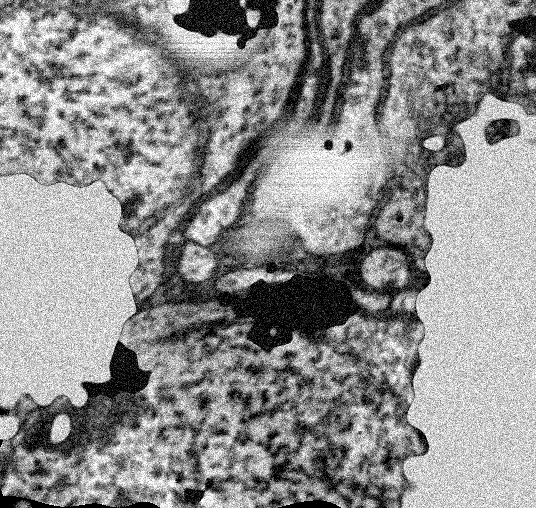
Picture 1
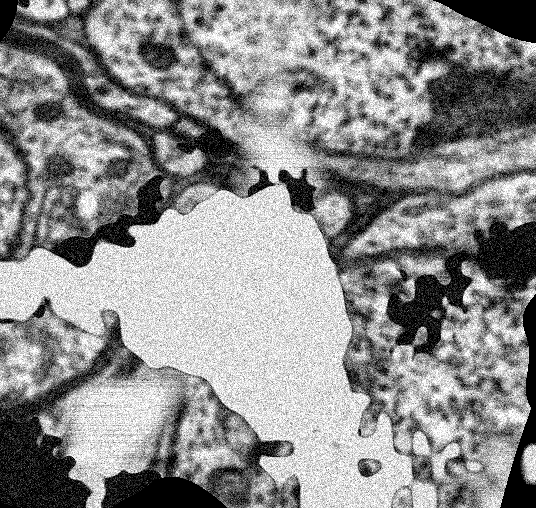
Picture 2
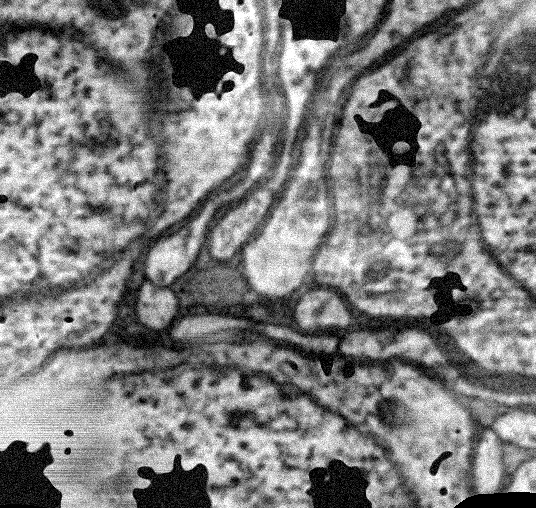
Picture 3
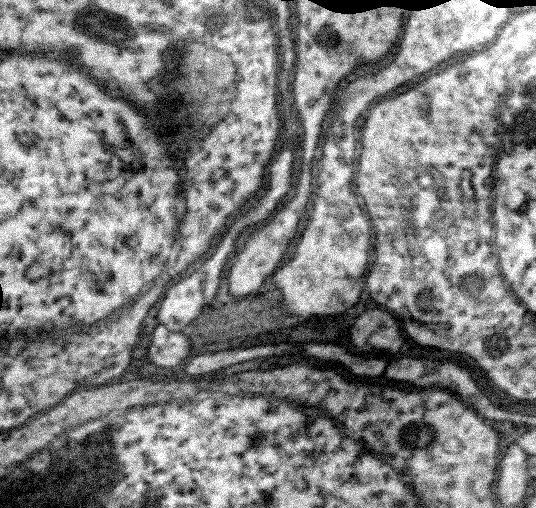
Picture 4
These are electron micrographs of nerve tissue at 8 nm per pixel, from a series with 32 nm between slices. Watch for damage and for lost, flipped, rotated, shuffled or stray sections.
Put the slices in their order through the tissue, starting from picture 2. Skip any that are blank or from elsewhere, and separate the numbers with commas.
2, 3, 4, 1

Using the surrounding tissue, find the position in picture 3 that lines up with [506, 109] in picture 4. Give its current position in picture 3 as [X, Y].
[483, 69]

